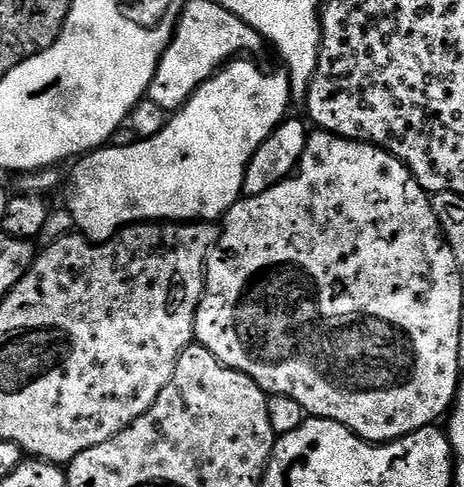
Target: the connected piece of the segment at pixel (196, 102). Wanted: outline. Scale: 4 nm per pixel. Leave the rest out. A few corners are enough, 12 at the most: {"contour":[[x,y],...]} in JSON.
{"contour":[[225,63],[149,139],[81,155],[89,243],[220,221],[289,114],[283,70]]}

